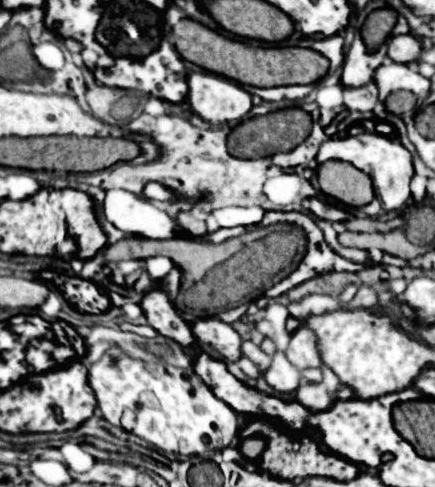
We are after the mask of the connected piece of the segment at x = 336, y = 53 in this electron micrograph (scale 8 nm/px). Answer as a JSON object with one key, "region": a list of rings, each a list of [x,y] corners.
{"region":[[[334,35],[334,37],[326,37],[326,39],[300,39],[302,47],[312,47],[318,53],[322,53],[324,57],[330,59],[330,71],[334,73],[342,67],[344,63],[344,37],[342,35]]]}

